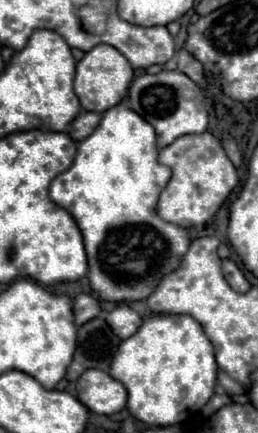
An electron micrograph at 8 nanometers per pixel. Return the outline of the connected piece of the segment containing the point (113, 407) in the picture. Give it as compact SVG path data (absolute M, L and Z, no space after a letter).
M88 370L76 382L78 400L96 414L116 414L126 406L126 388L102 370Z

